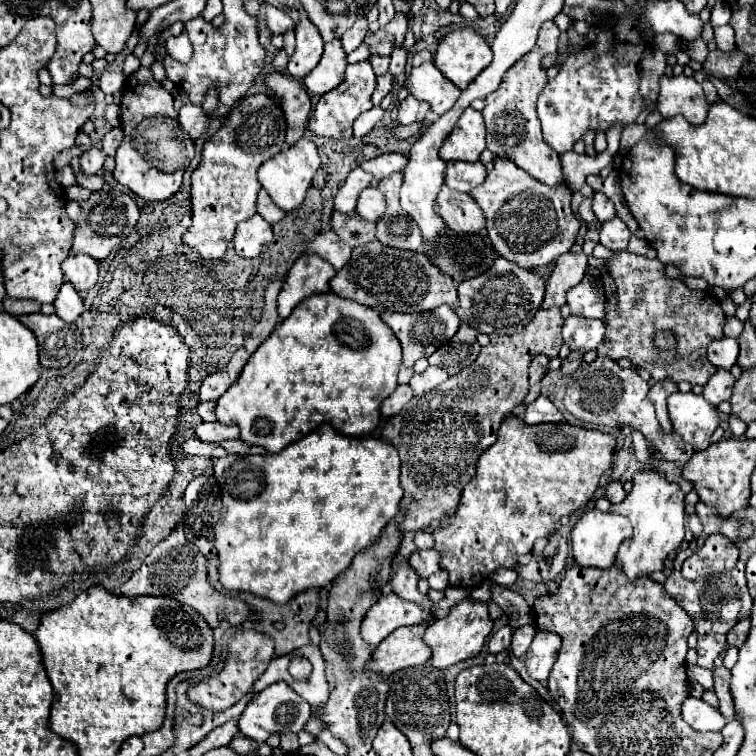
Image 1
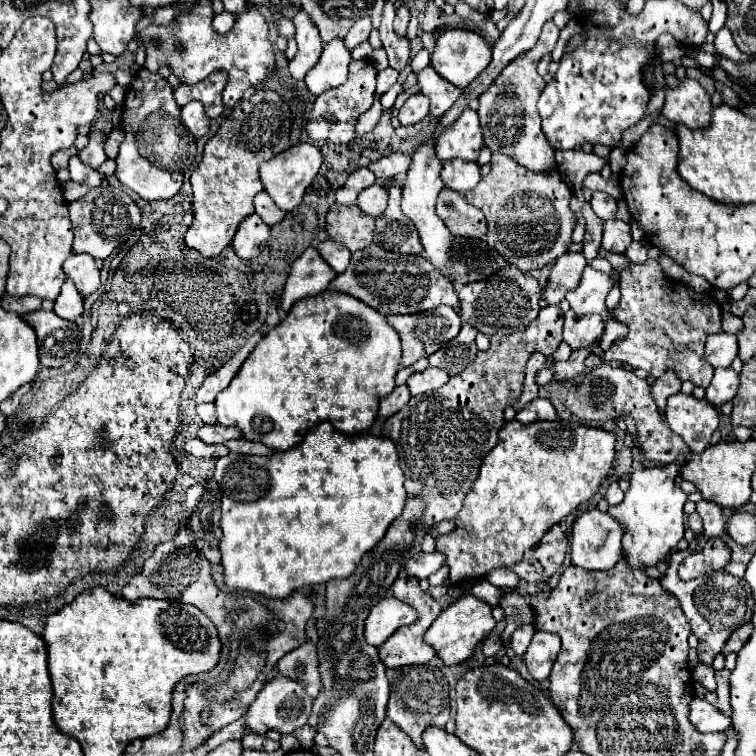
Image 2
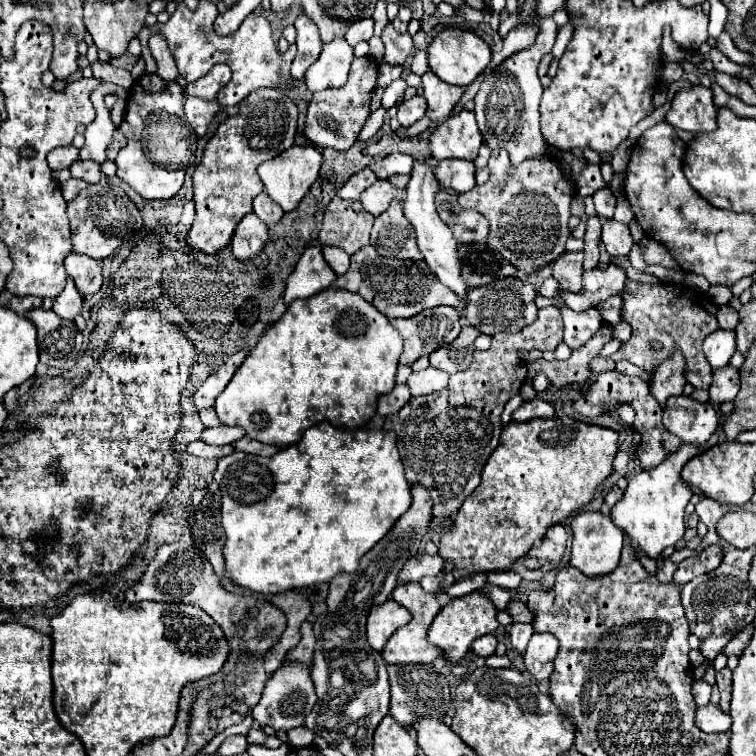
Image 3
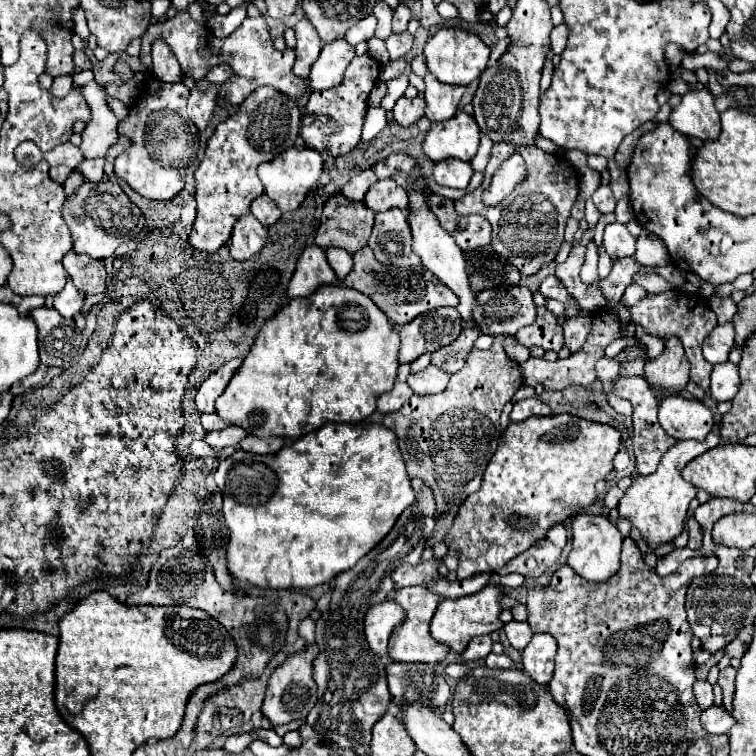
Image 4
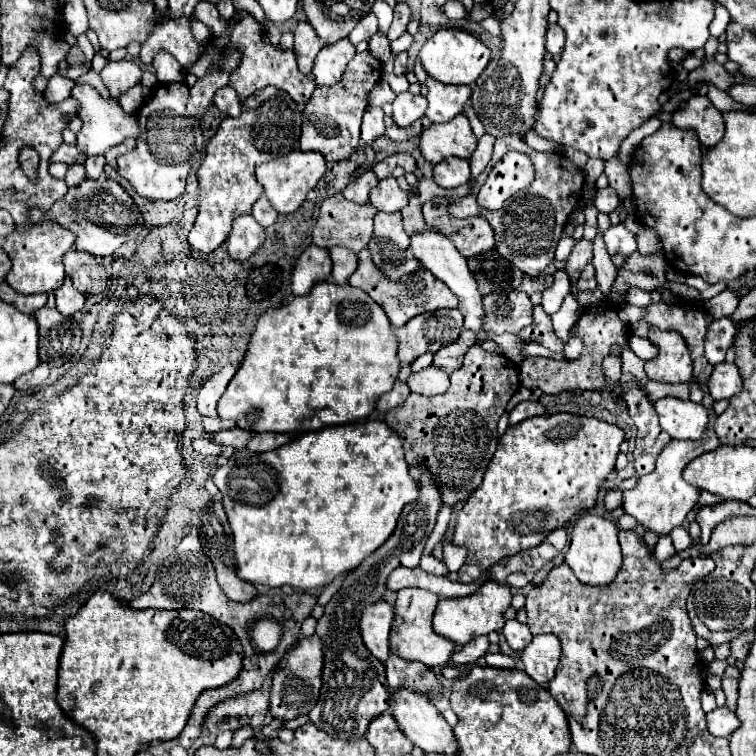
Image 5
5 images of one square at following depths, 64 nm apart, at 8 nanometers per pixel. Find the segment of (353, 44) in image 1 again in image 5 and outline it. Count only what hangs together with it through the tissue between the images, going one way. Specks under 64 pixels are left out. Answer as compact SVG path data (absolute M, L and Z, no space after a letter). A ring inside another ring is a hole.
M370 12L368 16L364 16L358 24L356 24L356 28L350 32L350 42L352 44L358 44L358 42L362 42L362 40L370 40L374 34L378 32L378 20L376 20L376 16Z

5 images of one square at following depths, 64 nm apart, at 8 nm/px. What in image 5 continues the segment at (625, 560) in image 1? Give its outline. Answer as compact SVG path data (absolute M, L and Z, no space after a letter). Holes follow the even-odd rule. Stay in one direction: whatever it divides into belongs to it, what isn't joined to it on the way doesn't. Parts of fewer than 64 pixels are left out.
M708 428L708 432L704 434L704 444L700 440L672 440L658 456L656 460L656 470L642 476L636 484L636 488L626 490L624 492L624 512L634 516L636 522L656 534L670 534L672 528L682 526L682 522L686 520L686 514L698 504L698 496L700 496L700 488L690 486L684 478L682 478L682 470L686 468L686 464L694 458L698 458L700 454L718 448L718 436L712 428Z

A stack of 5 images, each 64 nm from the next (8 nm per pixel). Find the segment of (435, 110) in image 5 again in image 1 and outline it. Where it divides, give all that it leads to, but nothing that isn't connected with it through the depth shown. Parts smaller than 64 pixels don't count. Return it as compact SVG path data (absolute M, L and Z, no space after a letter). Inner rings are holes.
M432 62L412 68L410 76L406 78L406 88L418 100L432 104L432 112L438 116L448 112L460 96L460 88L446 80Z

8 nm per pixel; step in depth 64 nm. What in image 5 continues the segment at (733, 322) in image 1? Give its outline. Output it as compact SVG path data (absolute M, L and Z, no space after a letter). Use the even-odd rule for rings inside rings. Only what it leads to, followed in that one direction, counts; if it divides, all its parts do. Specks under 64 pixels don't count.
M726 288L724 292L720 292L718 296L706 300L706 310L714 316L714 318L724 318L724 316L732 316L732 312L736 310L738 306L738 298L736 294Z

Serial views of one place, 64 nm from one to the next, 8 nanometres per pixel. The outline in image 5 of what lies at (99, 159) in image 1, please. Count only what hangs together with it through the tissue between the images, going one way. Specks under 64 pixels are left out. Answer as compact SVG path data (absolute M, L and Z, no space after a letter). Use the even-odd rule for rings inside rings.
M76 84L72 90L72 98L78 100L80 112L78 118L82 120L82 128L76 134L76 148L86 156L104 154L108 148L122 144L126 138L138 138L138 112L124 112L122 106L114 100L106 100L100 92L88 84Z

